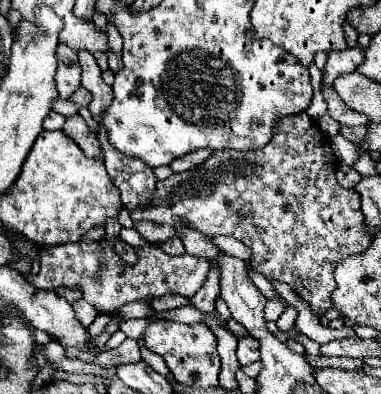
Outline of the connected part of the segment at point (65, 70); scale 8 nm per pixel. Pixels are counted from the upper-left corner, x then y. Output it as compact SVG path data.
M59 44L57 46L57 74L55 74L59 98L69 98L73 90L81 86L81 66L77 60L77 54L69 50L69 46Z

